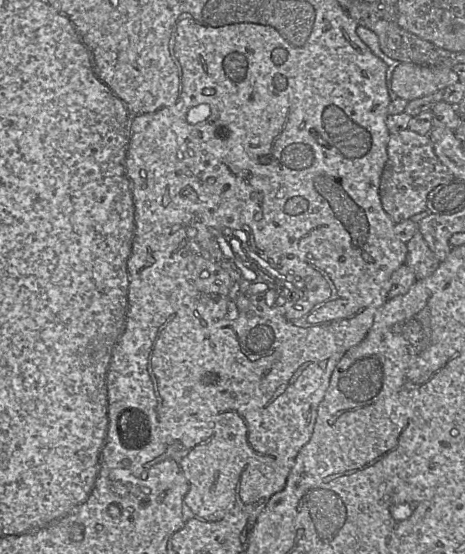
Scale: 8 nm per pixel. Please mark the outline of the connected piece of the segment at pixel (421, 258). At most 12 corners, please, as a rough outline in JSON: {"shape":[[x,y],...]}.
{"shape":[[418,229],[406,245],[405,264],[417,280],[441,262]]}

